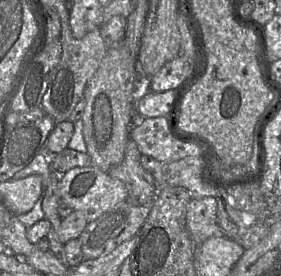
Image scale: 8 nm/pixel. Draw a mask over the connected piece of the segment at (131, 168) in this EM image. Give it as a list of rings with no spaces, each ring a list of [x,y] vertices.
[[[129,139],[123,161],[107,172],[125,184],[128,191],[126,202],[135,206],[153,204],[159,190],[152,173],[141,166],[140,157],[137,144]]]

